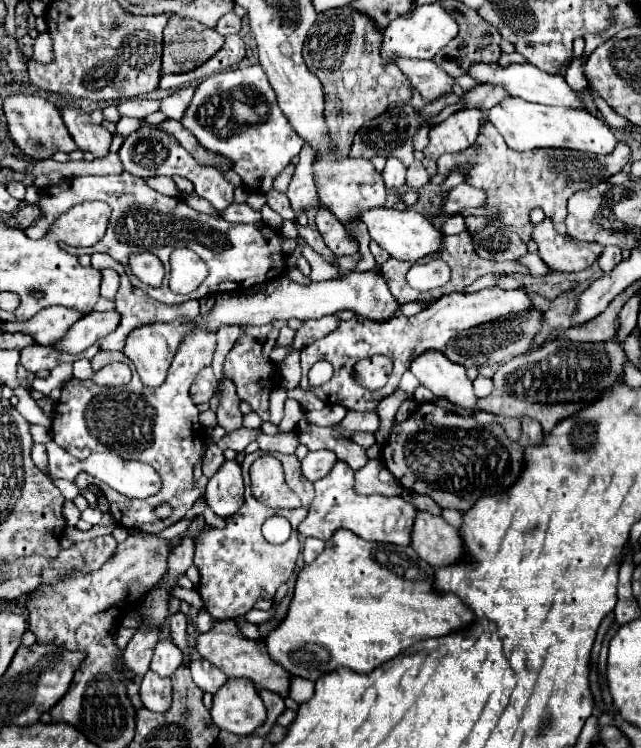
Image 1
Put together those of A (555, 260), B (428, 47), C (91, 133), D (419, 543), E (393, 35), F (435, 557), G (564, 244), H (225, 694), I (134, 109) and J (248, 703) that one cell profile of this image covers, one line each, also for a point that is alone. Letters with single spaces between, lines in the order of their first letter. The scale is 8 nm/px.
A G
B E
C
D F
H J
I

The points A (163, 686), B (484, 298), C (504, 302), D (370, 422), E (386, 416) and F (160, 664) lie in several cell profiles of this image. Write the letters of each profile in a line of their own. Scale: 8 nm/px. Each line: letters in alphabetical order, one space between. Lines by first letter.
A
B C
D
E
F

